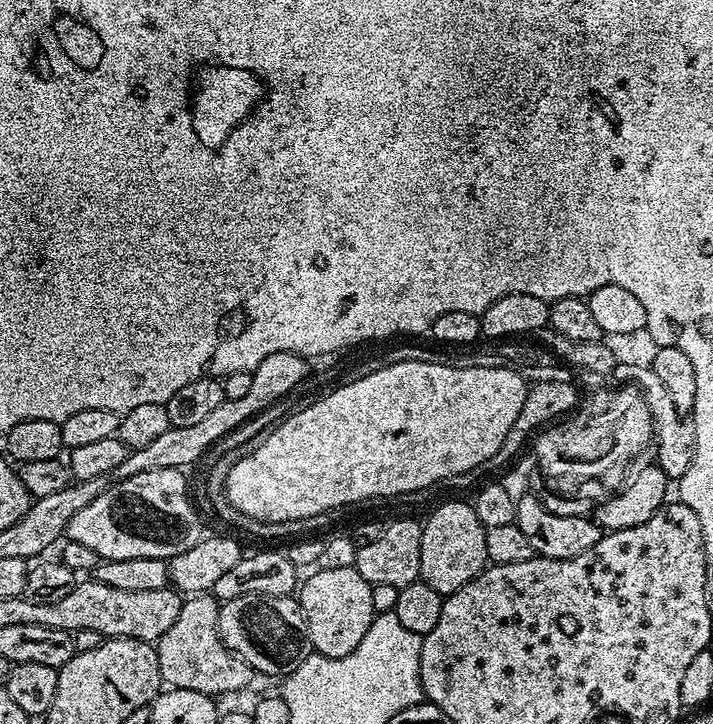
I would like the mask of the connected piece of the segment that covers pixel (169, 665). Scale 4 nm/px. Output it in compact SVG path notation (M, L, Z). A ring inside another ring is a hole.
M192 594L180 605L174 626L154 644L161 681L168 688L198 690L213 698L240 692L252 684L254 669L236 652L230 651L220 636L220 604L211 594Z

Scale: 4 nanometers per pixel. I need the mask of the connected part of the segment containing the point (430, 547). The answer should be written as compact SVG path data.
M448 500L440 504L422 524L420 580L442 594L456 592L480 575L488 564L486 529L471 503Z

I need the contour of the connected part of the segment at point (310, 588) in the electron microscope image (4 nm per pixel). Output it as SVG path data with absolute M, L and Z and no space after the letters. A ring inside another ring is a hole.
M355 566L346 570L316 570L308 581L301 583L298 588L298 599L300 608L304 611L306 626L308 627L308 637L313 649L319 655L328 656L331 660L342 658L350 654L366 638L366 630L370 630L374 617L377 615L372 601L372 585L358 574Z

